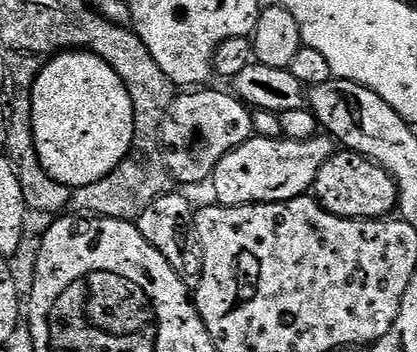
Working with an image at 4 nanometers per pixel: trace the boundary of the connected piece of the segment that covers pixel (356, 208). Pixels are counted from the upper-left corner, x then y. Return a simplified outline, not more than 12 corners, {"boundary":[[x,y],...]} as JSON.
{"boundary":[[357,152],[318,170],[320,207],[347,220],[398,208],[391,174]]}

